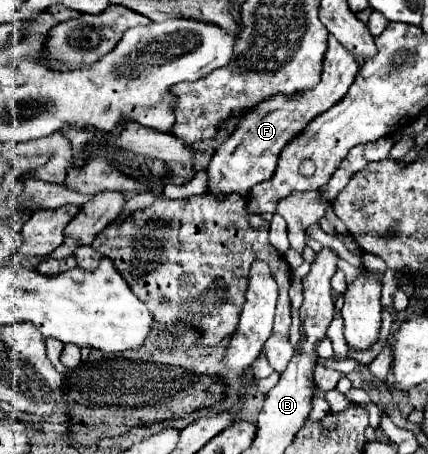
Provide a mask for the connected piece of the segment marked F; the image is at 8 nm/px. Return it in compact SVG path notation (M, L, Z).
M329 36L329 48L325 54L323 64L323 76L321 82L307 92L295 94L295 98L287 98L283 94L277 94L269 98L267 102L261 102L255 110L247 112L241 120L237 130L217 148L215 156L211 158L207 166L207 194L215 192L219 198L225 198L227 194L239 194L247 196L249 190L269 180L275 174L275 166L279 160L281 150L319 114L327 112L333 104L337 104L353 84L357 76L357 62L351 56L349 50L345 50L333 36Z

